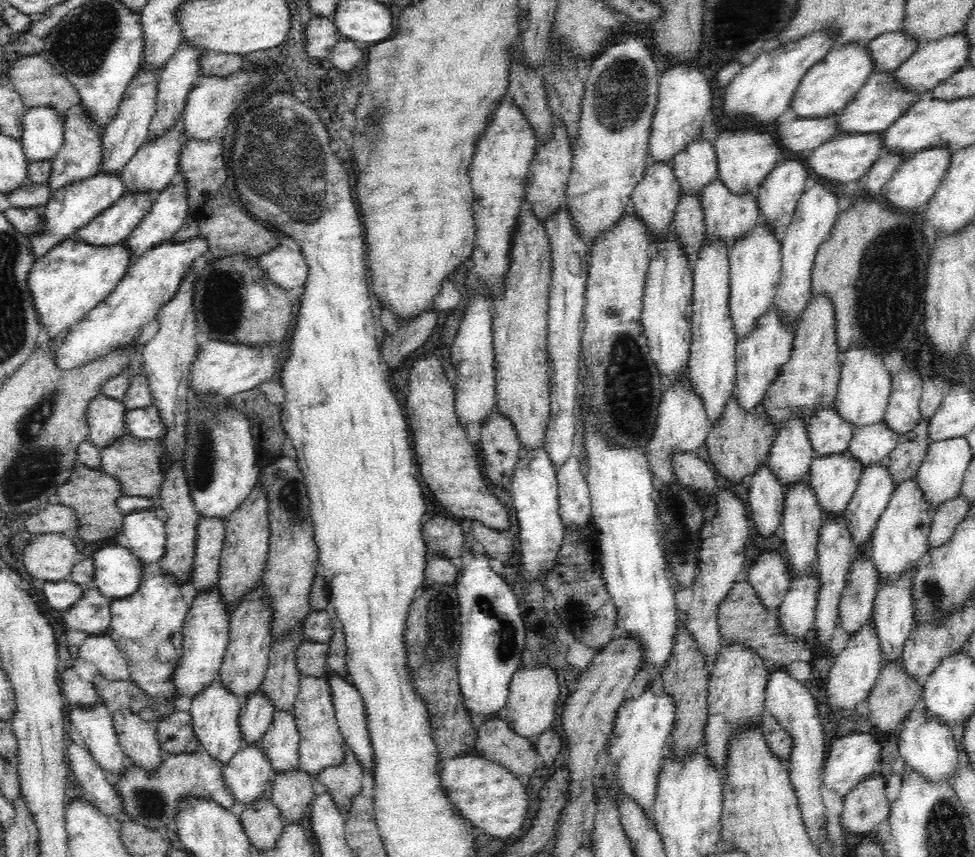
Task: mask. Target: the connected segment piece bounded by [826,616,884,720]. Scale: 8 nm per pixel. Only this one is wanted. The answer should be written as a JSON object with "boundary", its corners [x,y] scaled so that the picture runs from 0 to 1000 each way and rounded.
{"boundary":[[[894,719],[870,743],[866,758],[855,767],[855,774],[851,777],[850,784],[847,785],[849,824],[853,835],[858,834],[862,840],[867,840],[876,833],[878,824],[883,818],[890,814],[907,774],[907,762],[903,755],[898,727]]]}

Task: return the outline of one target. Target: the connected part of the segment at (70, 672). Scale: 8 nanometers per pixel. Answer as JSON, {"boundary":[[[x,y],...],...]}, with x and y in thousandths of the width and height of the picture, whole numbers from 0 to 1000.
{"boundary":[[[76,779],[66,782],[62,796],[65,810],[73,826],[92,827],[106,821],[95,798],[86,795]]]}

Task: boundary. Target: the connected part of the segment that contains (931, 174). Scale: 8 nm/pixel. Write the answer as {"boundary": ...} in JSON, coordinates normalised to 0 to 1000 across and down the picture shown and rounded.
{"boundary":[[[952,169],[927,183],[907,218],[906,231],[921,244],[943,249],[966,212],[976,187],[976,174],[972,169]]]}

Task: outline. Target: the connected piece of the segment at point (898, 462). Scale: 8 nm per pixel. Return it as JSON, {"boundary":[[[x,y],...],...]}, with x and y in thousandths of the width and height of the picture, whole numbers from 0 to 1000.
{"boundary":[[[945,484],[934,501],[922,506],[921,518],[914,525],[909,540],[913,545],[918,567],[927,557],[941,553],[953,519],[952,497],[954,488]]]}

